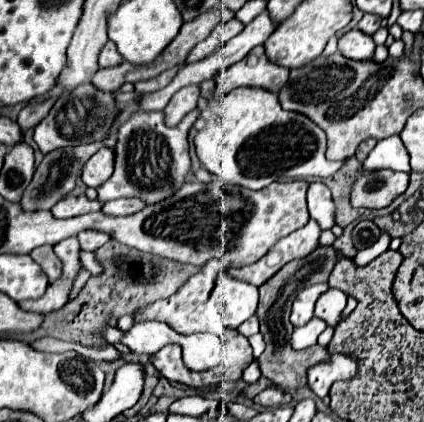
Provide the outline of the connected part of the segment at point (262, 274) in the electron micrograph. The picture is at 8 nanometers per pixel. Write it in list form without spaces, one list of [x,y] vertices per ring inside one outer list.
[[[310,220],[300,230],[288,234],[284,240],[274,244],[270,252],[264,258],[260,258],[256,264],[244,268],[228,268],[226,272],[238,280],[260,286],[268,278],[272,278],[286,262],[308,256],[318,246],[318,236],[320,236],[320,226],[316,224],[316,220]]]

